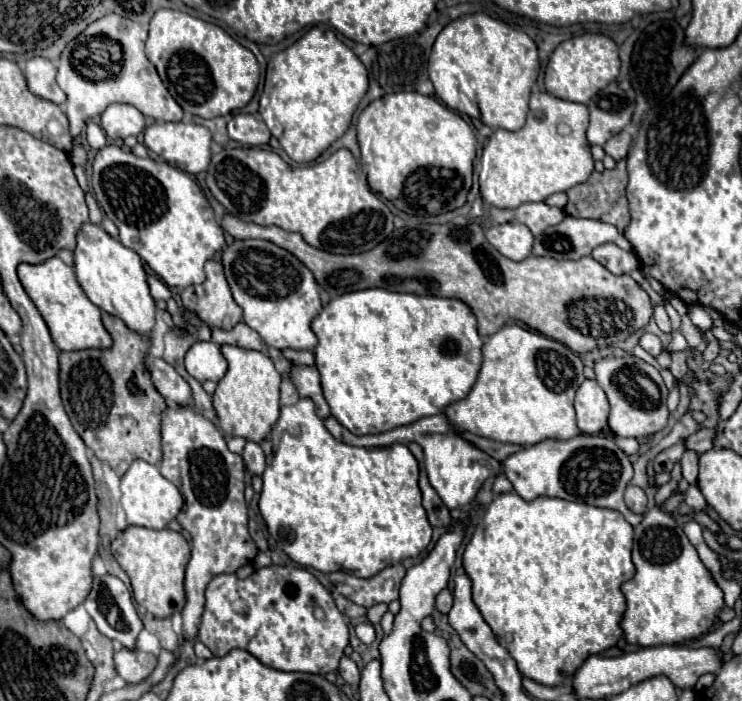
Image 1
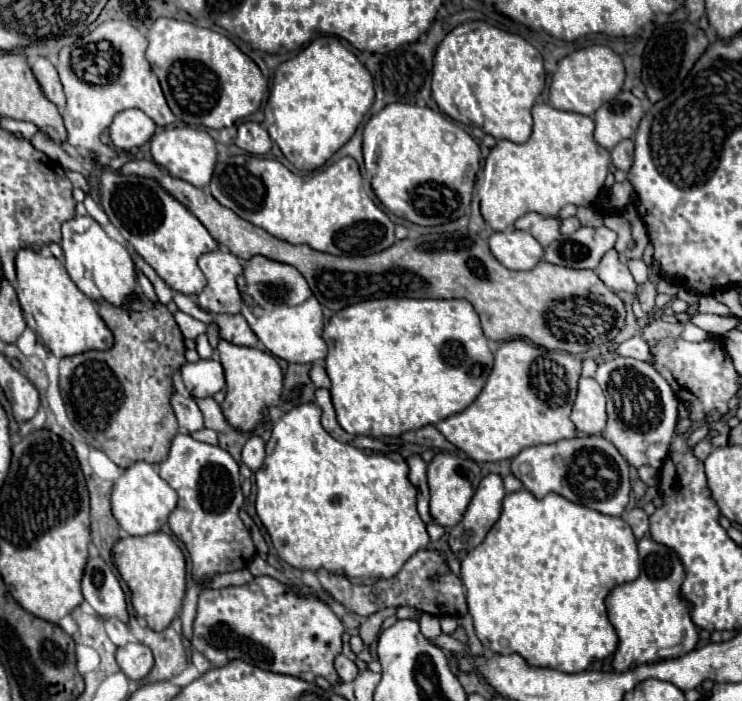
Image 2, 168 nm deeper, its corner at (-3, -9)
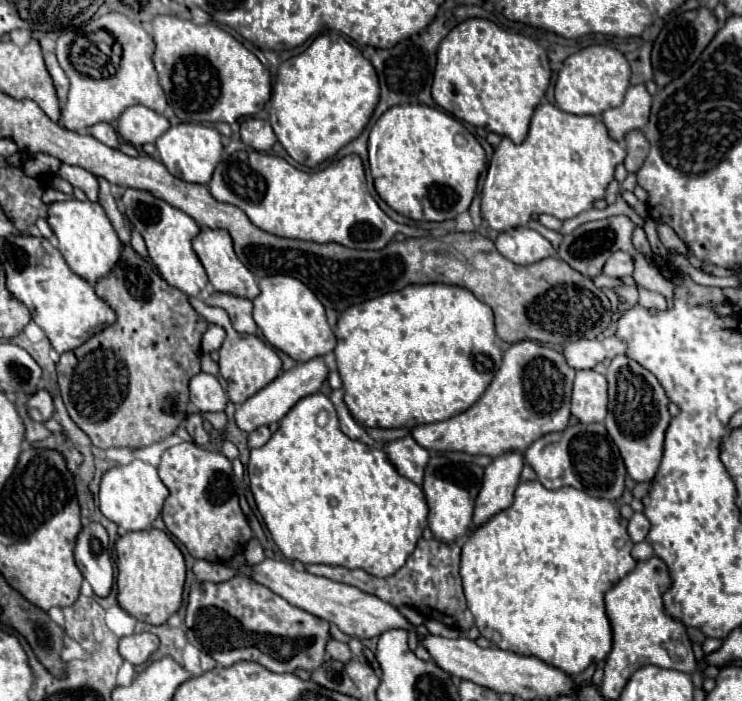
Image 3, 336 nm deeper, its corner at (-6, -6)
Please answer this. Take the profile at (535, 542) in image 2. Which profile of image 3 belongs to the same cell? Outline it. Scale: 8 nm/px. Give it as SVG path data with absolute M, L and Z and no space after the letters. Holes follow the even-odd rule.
M522 481L516 489L514 503L508 509L490 517L484 525L472 529L466 543L462 545L460 577L462 577L462 583L464 583L464 595L466 595L466 601L468 601L468 609L474 615L474 621L476 621L476 627L478 627L480 635L486 637L488 641L492 641L500 649L506 649L506 651L512 651L512 653L518 653L518 655L526 655L526 657L534 655L540 661L564 671L566 675L578 675L588 665L606 659L606 655L612 649L612 629L610 629L606 609L604 609L604 593L610 587L614 587L624 575L628 575L636 567L636 561L630 555L634 543L626 533L626 525L628 525L628 521L622 519L618 507L608 499L594 499L594 497L586 495L584 491L578 491L574 487L562 487L562 489L550 491L540 481Z

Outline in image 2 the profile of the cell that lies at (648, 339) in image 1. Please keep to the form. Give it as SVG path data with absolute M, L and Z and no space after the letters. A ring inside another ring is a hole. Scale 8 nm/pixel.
M633 336L631 340L623 342L617 348L617 354L619 356L631 356L631 358L637 358L643 362L651 362L651 344L647 340L643 340L641 336Z

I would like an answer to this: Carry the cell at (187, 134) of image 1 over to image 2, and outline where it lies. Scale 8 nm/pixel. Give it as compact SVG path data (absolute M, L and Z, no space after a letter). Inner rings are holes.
M179 125L175 128L159 130L151 138L151 156L161 168L169 170L171 176L181 178L181 180L185 180L197 188L209 184L215 162L217 162L215 140L204 129L191 125Z

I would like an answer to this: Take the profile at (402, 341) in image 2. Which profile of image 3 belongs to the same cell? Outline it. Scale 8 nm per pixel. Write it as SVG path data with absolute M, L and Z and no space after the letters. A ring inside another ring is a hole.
M426 283L426 285L406 285L400 291L394 293L386 293L382 297L370 299L366 303L360 305L352 305L348 307L340 317L338 317L338 325L336 325L336 365L344 383L344 391L346 391L346 405L350 409L350 413L354 415L356 421L364 423L366 427L416 427L416 425L424 425L424 423L438 423L438 421L446 421L462 411L466 411L468 407L472 407L480 395L486 391L486 387L490 385L494 373L498 371L500 363L502 363L502 351L496 345L496 331L494 331L494 315L490 311L490 307L482 301L478 301L468 289L464 287L456 287L456 285L444 285L444 283Z

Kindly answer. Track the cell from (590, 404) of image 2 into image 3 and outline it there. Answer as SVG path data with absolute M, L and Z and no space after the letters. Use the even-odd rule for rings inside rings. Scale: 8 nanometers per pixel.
M576 371L572 389L572 415L582 423L598 423L606 417L608 405L606 377L596 371Z

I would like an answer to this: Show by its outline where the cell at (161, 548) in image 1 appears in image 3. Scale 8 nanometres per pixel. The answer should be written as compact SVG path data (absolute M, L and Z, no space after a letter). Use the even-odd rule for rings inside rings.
M144 529L126 533L114 545L114 559L118 567L118 577L116 577L118 605L126 613L144 623L162 625L172 613L180 609L182 589L186 579L184 555L164 531Z

